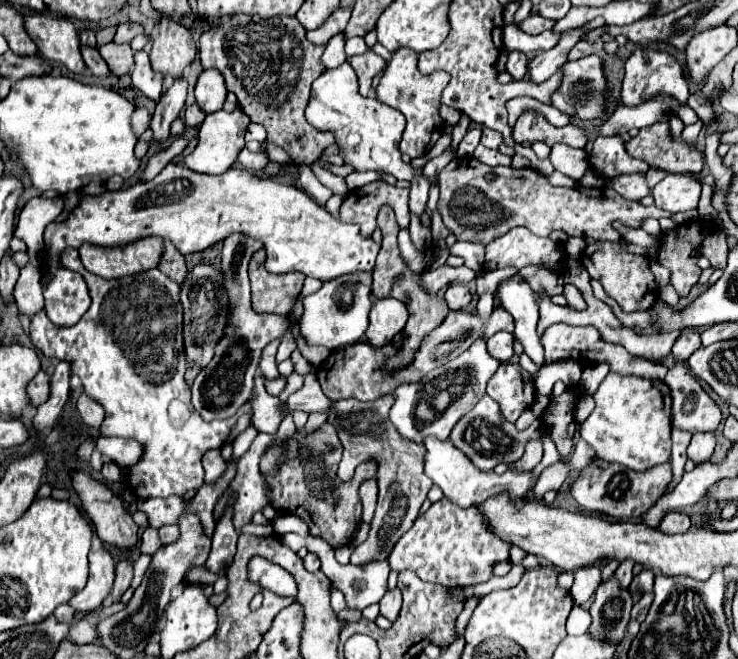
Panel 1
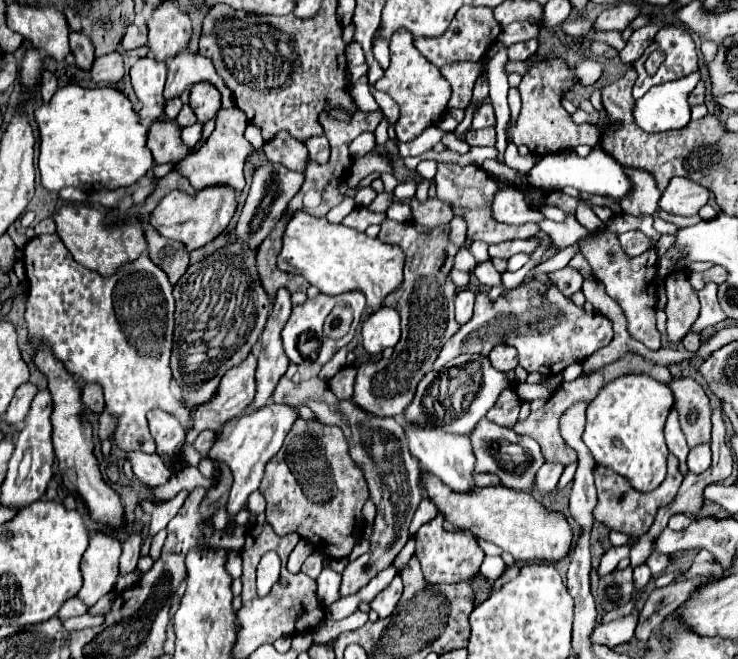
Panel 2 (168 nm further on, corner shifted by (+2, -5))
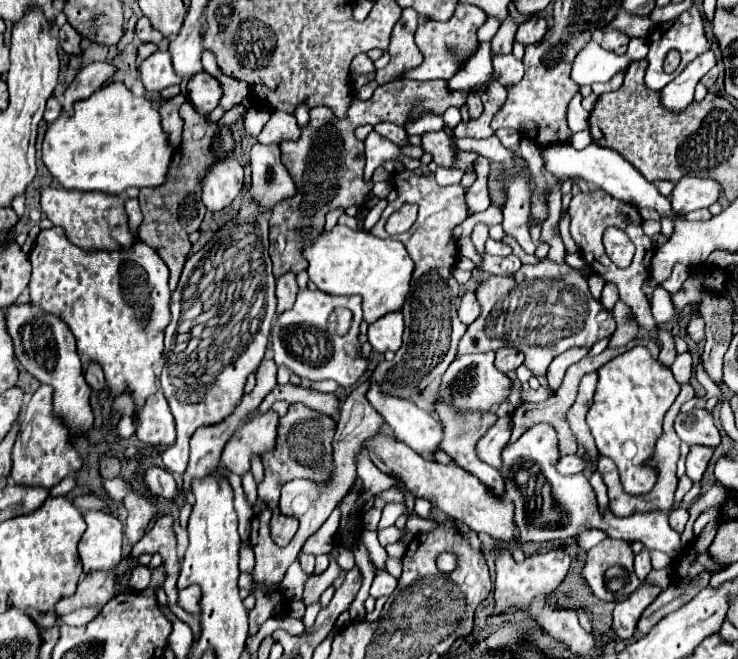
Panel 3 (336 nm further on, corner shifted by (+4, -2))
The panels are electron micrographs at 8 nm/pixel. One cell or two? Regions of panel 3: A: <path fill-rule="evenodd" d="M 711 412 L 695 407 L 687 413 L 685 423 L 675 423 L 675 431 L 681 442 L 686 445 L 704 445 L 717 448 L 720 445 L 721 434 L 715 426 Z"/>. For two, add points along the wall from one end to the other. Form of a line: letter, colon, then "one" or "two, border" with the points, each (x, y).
A: one

